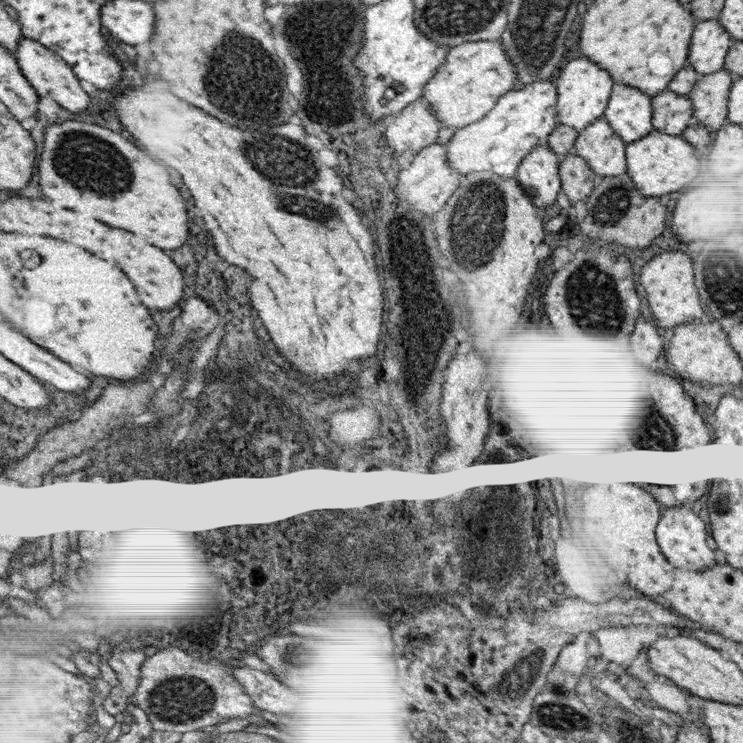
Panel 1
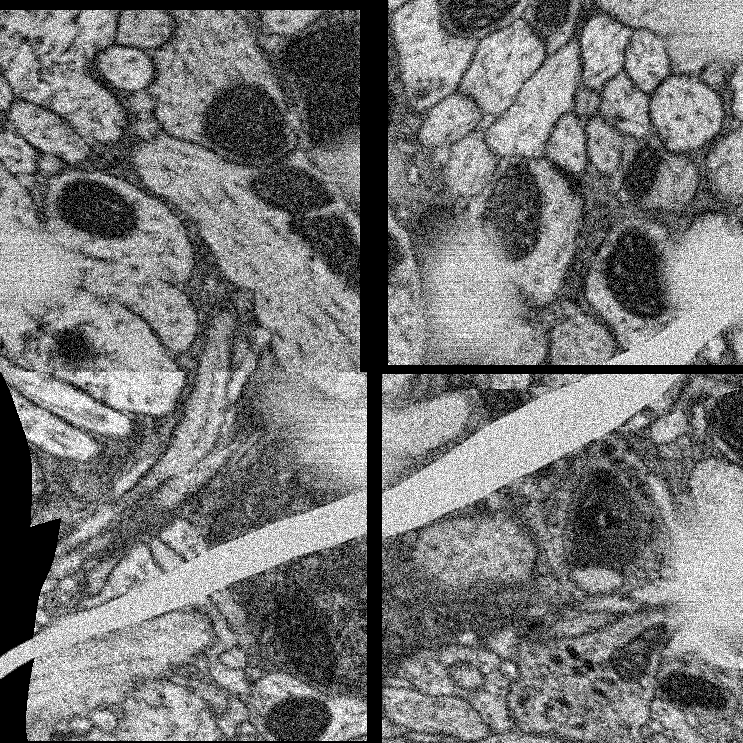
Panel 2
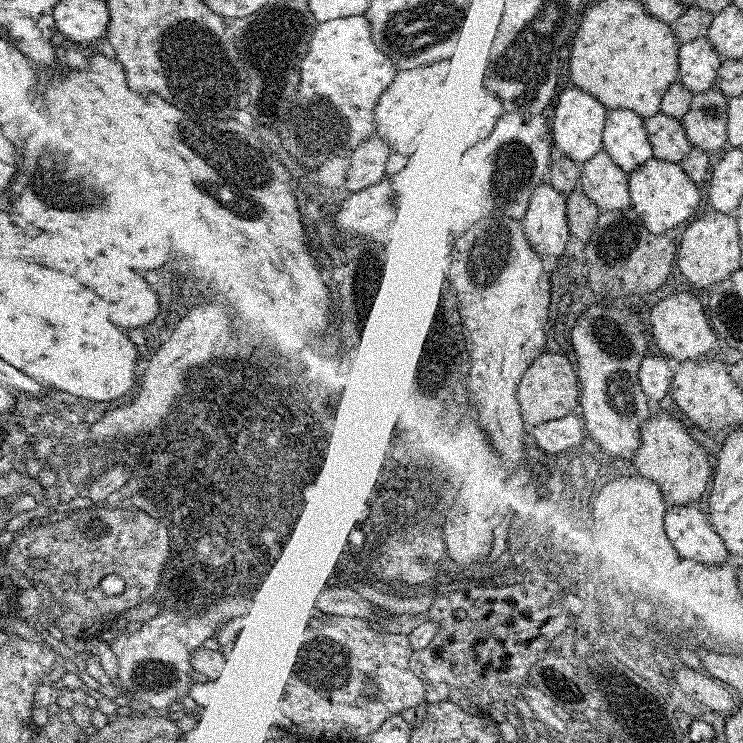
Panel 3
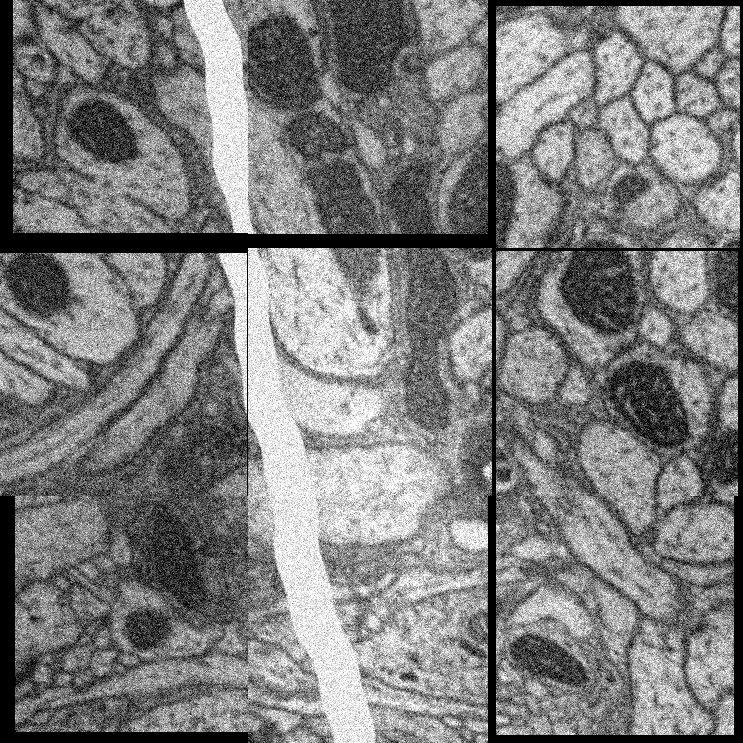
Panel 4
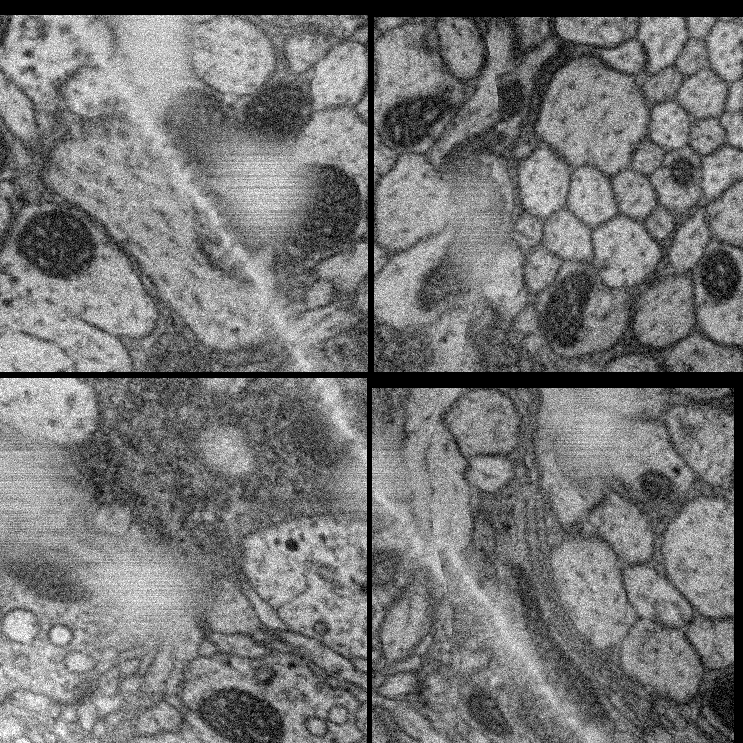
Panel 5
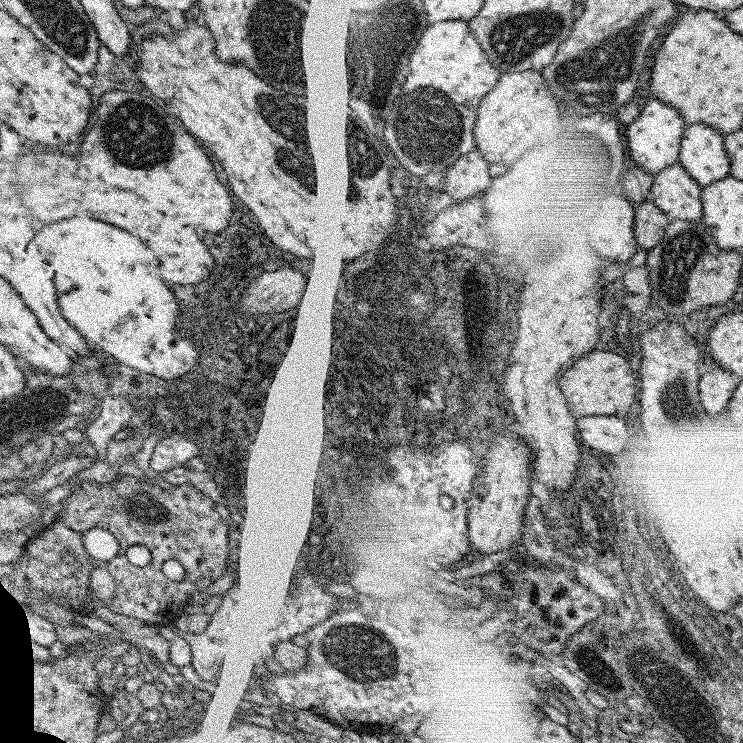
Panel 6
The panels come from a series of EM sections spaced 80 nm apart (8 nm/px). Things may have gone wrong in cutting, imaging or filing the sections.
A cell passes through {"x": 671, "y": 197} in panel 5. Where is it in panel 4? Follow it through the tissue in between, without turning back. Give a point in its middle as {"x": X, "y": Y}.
{"x": 732, "y": 82}

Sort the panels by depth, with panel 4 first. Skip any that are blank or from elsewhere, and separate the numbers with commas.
4, 2, 1, 3, 6, 5

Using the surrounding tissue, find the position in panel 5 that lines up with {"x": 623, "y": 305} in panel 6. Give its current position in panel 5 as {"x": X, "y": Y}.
{"x": 517, "y": 343}

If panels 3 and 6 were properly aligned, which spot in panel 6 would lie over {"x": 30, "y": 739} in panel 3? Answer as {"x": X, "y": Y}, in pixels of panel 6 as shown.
{"x": 100, "y": 721}

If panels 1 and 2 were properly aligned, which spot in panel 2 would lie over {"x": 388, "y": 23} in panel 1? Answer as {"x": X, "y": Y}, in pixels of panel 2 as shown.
{"x": 408, "y": 34}

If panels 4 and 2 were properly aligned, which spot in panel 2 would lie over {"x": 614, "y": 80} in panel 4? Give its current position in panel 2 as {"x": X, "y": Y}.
{"x": 609, "y": 51}

